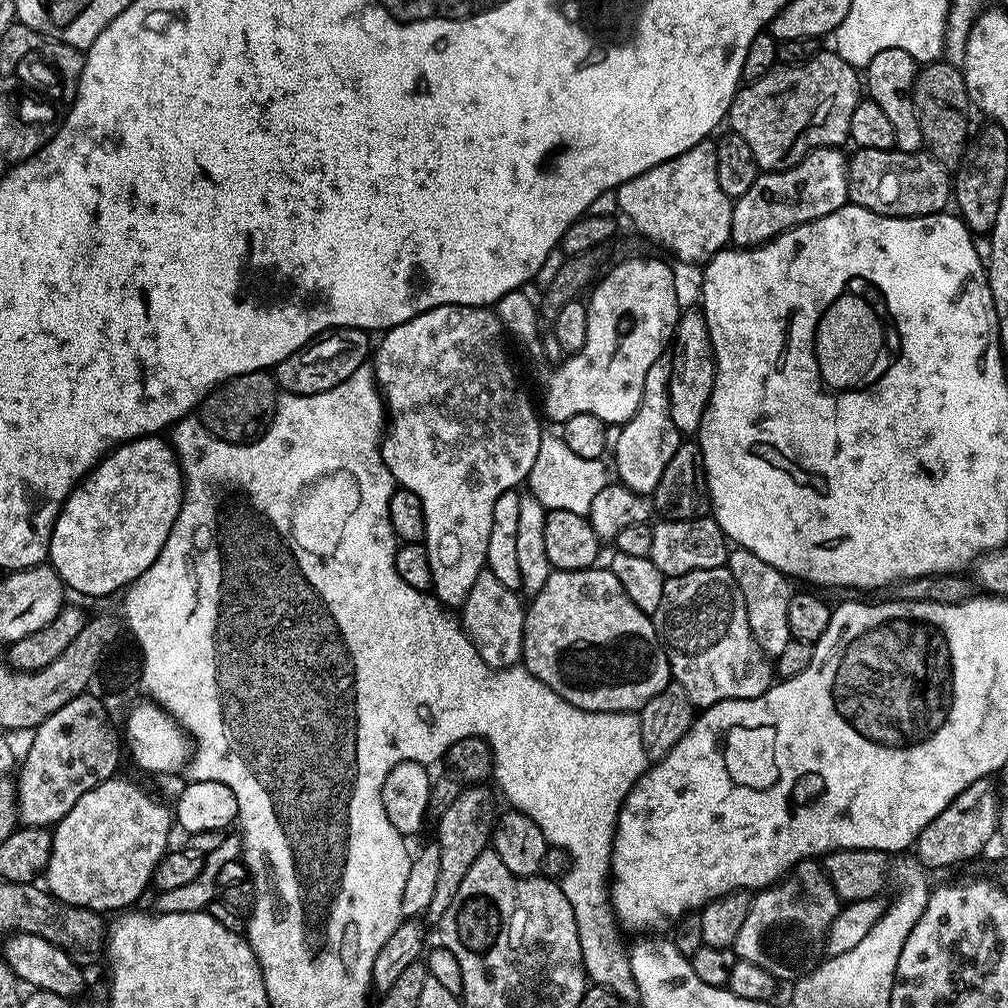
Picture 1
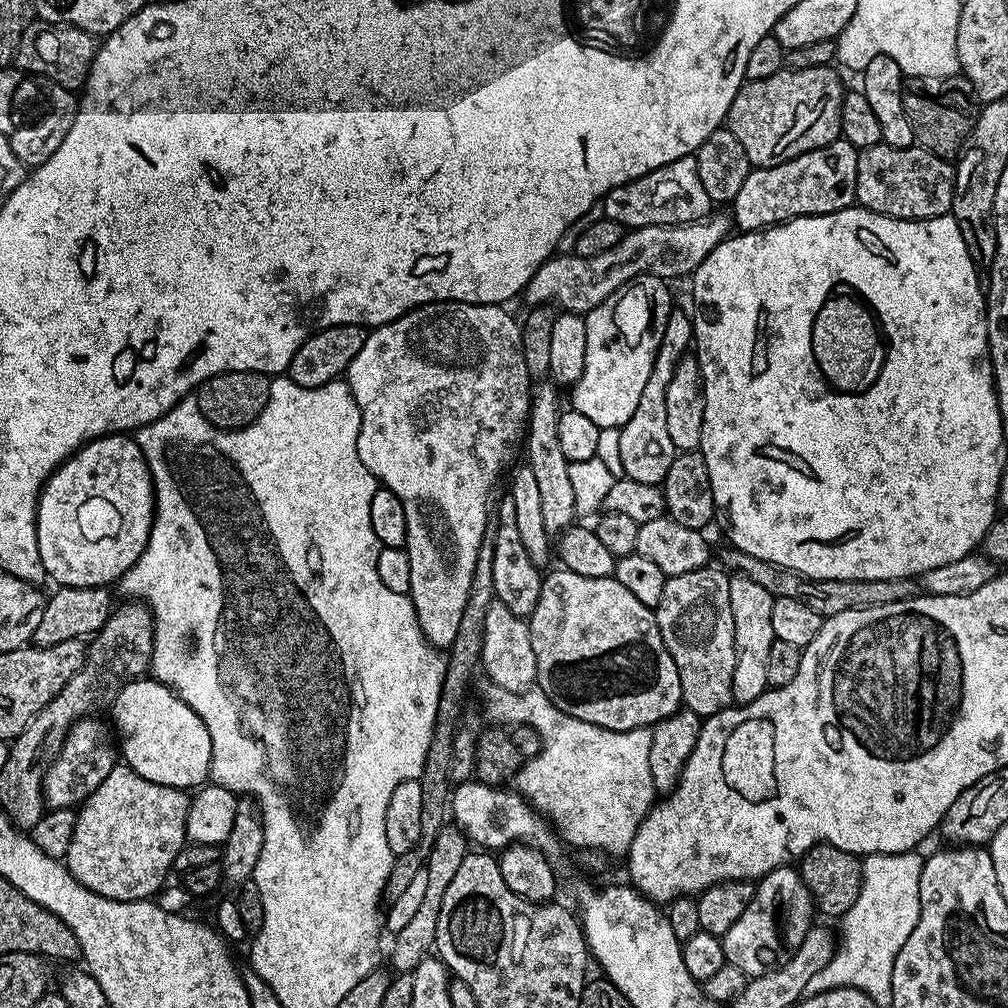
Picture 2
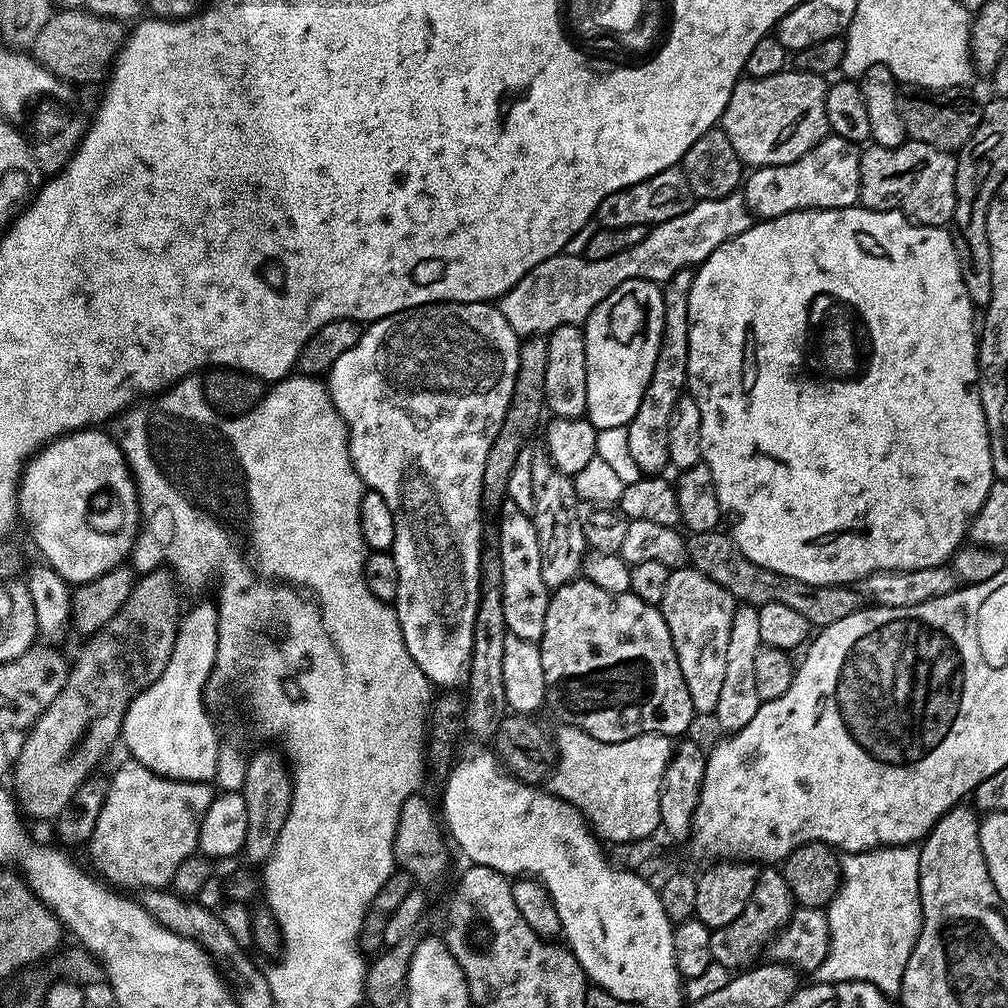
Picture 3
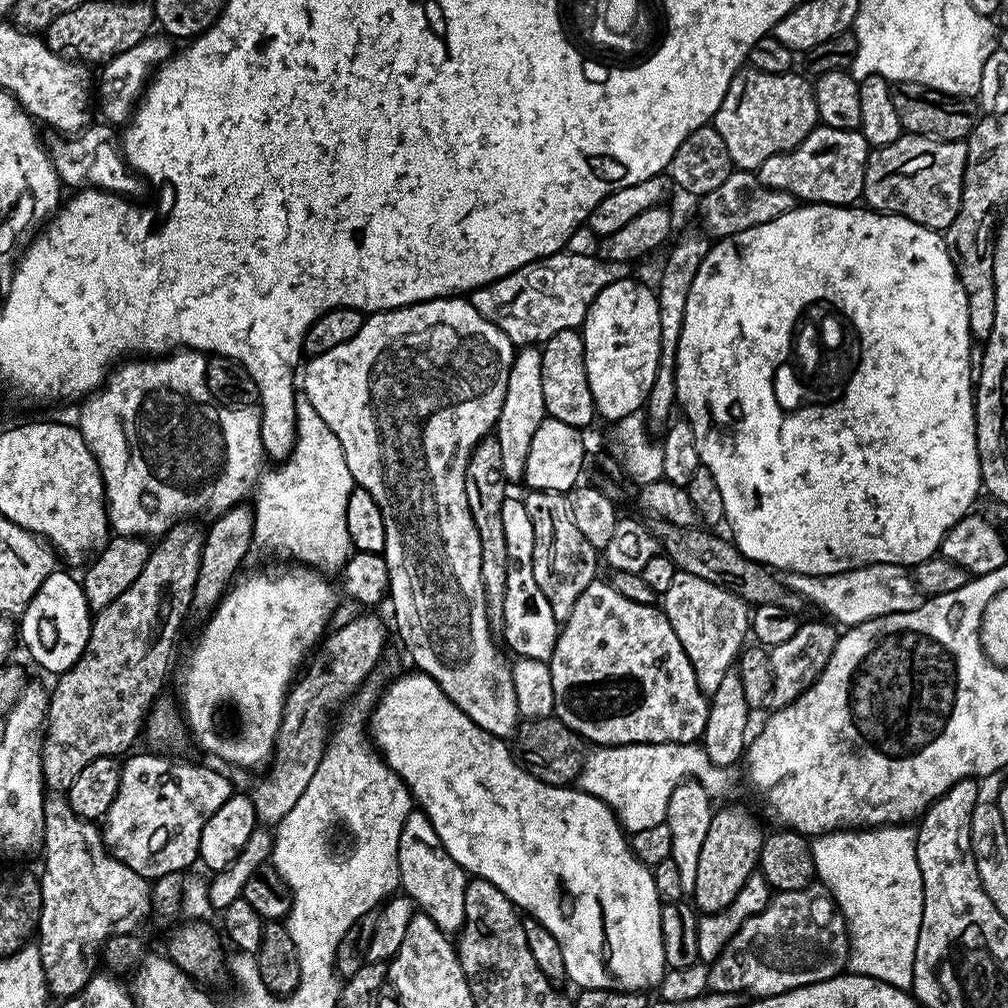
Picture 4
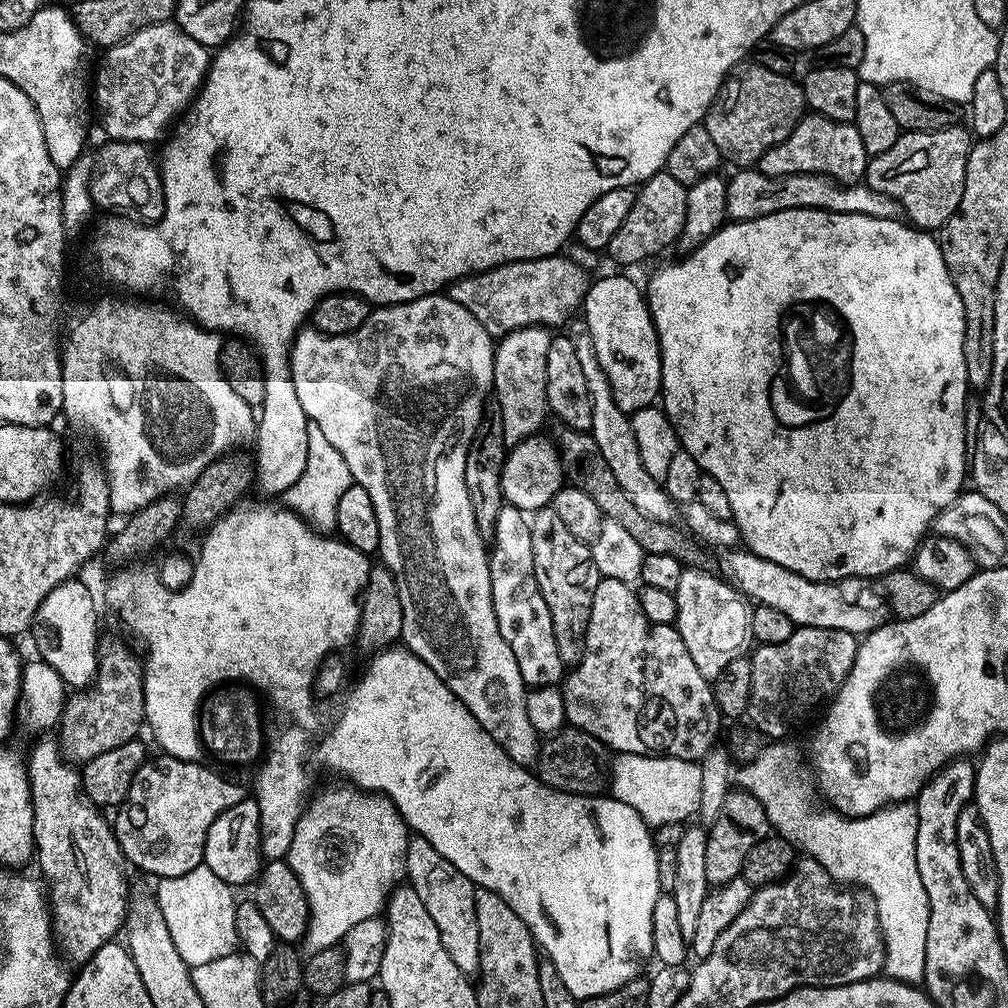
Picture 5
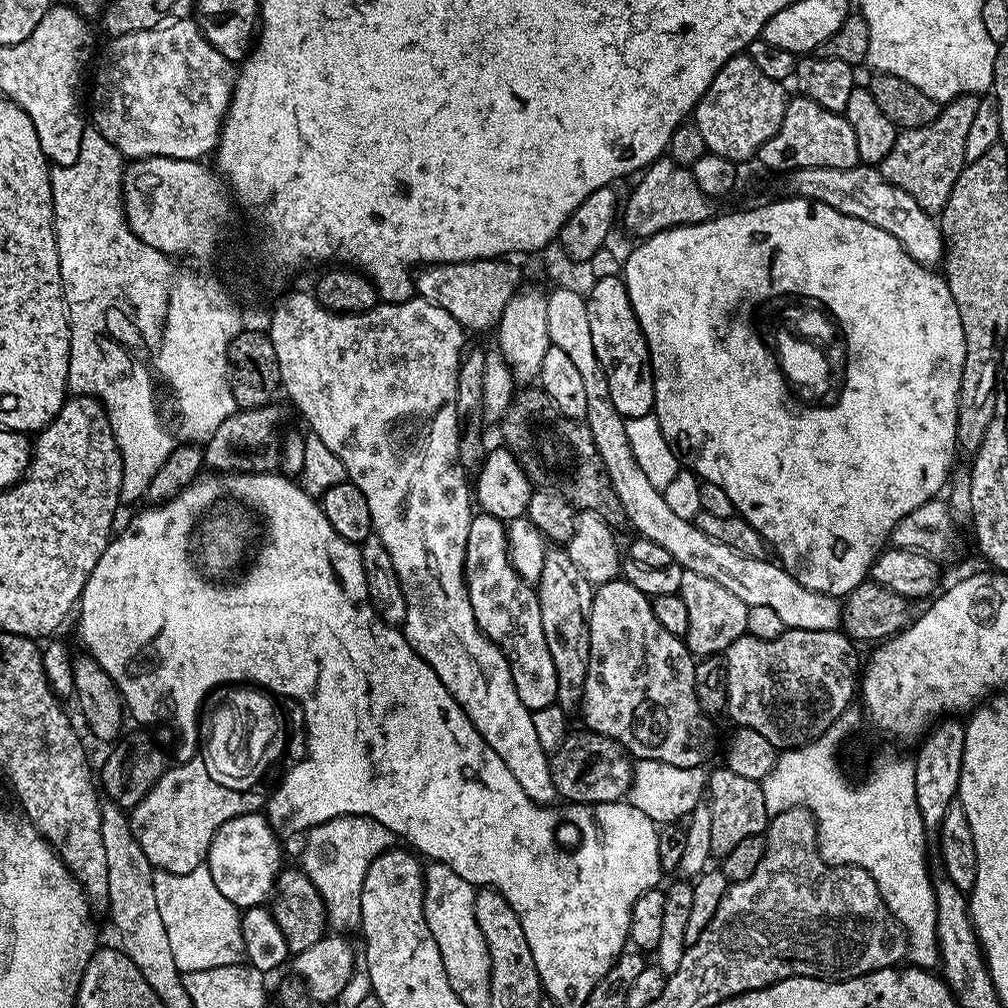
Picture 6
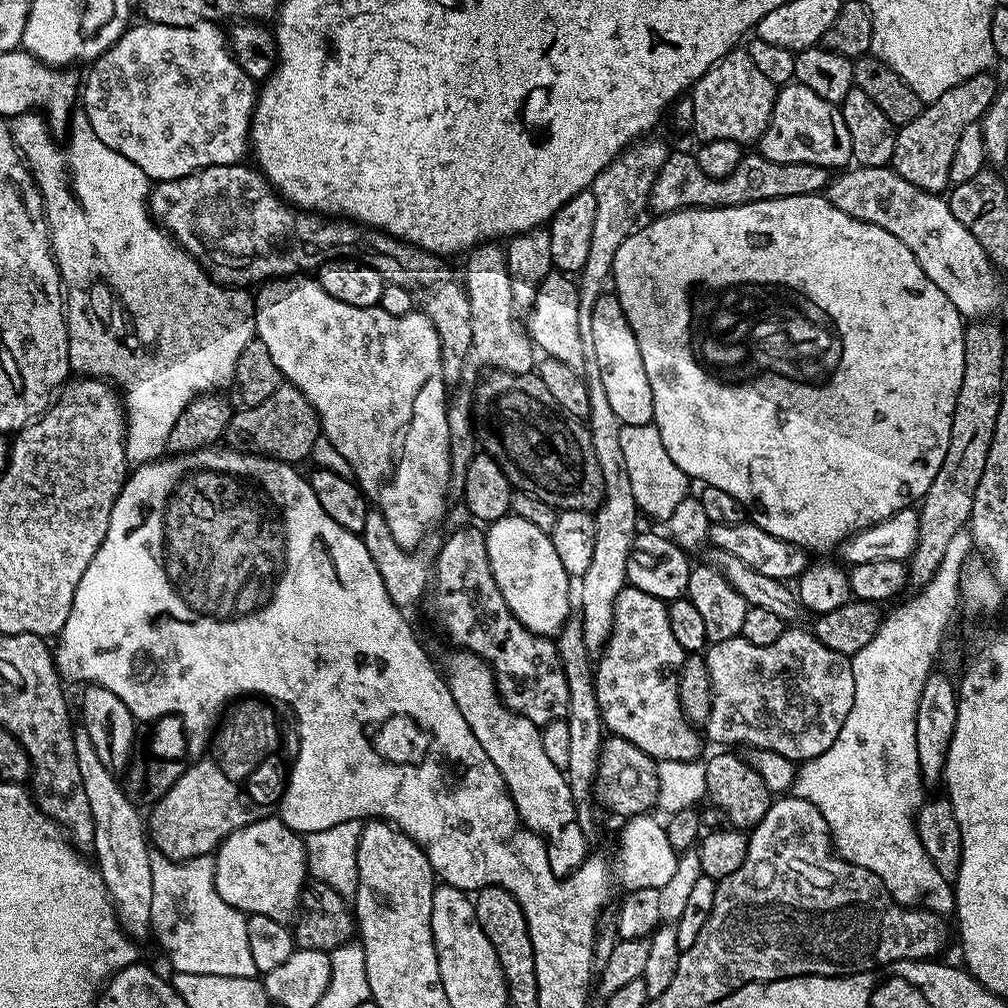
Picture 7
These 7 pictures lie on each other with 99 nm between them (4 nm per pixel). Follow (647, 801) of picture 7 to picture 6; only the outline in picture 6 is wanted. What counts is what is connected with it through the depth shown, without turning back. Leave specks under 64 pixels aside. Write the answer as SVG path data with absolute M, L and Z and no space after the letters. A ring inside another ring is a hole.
M591 730L569 734L551 753L552 781L557 793L573 804L614 804L627 797L632 786L634 760L617 740Z

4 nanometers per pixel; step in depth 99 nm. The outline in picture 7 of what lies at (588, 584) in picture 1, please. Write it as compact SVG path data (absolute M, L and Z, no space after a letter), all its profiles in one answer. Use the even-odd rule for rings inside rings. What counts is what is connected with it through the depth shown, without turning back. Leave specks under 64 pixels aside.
M625 586L625 588L620 591L618 594L618 598L616 599L616 605L614 606L614 622L612 623L612 633L610 634L610 638L608 639L608 643L604 645L604 651L602 655L599 657L598 665L595 667L595 682L596 682L596 694L597 694L597 702L600 704L600 714L603 720L603 727L607 729L611 735L621 736L623 740L626 742L634 742L634 746L638 746L638 750L642 750L645 754L652 757L653 760L659 762L661 760L673 760L674 762L690 762L691 760L700 760L702 754L700 751L703 750L705 741L702 739L700 741L700 736L698 733L697 725L691 724L688 719L684 716L684 711L682 710L682 706L680 705L680 669L684 666L684 661L686 659L686 653L682 650L682 646L678 646L678 641L674 639L674 633L670 630L670 618L668 617L668 604L665 601L659 600L658 598L654 598L650 594L646 594L642 590L638 590L637 588L631 586Z

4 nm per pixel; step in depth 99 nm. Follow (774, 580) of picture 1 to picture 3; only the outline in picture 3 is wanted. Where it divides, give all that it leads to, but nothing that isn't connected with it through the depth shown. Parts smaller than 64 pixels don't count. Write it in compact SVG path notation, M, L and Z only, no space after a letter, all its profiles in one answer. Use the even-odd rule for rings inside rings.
M741 603L732 613L730 642L726 642L726 675L722 678L722 690L718 694L714 719L721 728L721 733L740 732L754 714L758 714L761 700L758 690L754 690L754 657L762 647L758 630L758 611L753 605Z

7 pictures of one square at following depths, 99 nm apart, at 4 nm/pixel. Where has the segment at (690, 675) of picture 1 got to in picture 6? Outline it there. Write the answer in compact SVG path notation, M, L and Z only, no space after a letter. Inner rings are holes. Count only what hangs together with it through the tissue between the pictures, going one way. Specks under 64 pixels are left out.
M684 572L678 594L682 602L686 602L686 610L690 613L690 630L686 643L693 657L703 658L727 653L731 644L747 633L748 605L742 602L742 598L730 594L726 586L718 586L718 582L710 582L710 578L702 578L702 574Z

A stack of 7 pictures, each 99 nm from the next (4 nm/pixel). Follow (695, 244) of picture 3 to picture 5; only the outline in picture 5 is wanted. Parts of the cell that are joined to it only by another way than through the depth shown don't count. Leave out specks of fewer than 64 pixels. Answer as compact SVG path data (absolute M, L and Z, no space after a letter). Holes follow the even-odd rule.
M752 166L733 172L736 173L727 177L728 189L726 190L727 219L732 222L753 220L762 218L766 214L778 214L782 210L795 208L813 208L842 214L866 214L887 220L897 219L901 215L900 206L894 202L894 198L886 194L878 194L866 182L840 184L837 180L818 174L767 176ZM557 254L500 264L488 272L464 276L449 284L446 294L458 302L458 306L466 306L484 328L496 334L513 332L515 328L563 325L573 315L571 312L583 305L589 283L590 276L584 273L582 265L567 260L564 254Z

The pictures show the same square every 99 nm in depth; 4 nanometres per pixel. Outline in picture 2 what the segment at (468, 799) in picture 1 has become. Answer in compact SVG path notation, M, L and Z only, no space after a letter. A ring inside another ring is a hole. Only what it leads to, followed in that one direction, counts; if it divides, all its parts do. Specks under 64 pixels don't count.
M445 826L437 836L433 849L430 850L426 867L426 895L422 898L422 906L418 906L414 918L402 930L395 933L392 944L392 964L400 974L411 974L422 960L433 951L438 930L438 914L442 910L442 894L446 894L446 886L454 879L458 866L462 866L462 858L470 851L470 841L463 831L456 826Z

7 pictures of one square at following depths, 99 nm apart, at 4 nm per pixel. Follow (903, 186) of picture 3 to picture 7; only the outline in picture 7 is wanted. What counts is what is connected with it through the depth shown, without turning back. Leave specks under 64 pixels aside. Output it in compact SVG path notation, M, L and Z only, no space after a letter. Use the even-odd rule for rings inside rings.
M979 72L974 74L974 78L946 90L946 94L942 94L942 98L938 98L933 104L925 106L918 118L914 118L914 122L899 125L890 165L892 171L922 190L943 193L952 184L950 164L955 150L958 149L962 132L966 126L983 117L997 91L998 83L996 84L992 74Z

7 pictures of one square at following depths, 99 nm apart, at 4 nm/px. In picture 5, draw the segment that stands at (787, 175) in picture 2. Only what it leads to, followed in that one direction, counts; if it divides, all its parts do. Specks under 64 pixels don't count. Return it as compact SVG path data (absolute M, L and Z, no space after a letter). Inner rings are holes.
M805 114L786 139L766 150L766 154L762 154L758 161L758 170L767 176L818 174L837 180L840 184L859 184L864 180L869 159L855 123L843 124L825 116Z

